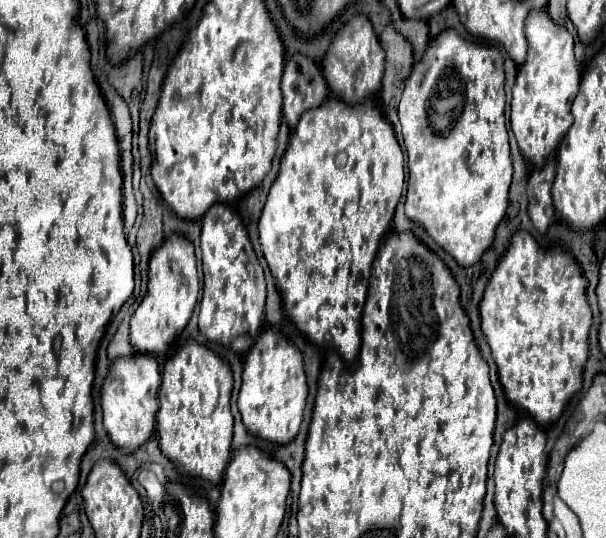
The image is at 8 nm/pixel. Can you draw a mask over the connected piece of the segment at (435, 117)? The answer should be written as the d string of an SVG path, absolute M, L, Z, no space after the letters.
M445 29L429 41L423 57L411 67L399 101L399 121L409 157L405 215L419 223L461 267L477 263L483 251L491 247L495 229L507 209L513 169L505 123L503 81L503 57L497 47L465 41L455 29Z

